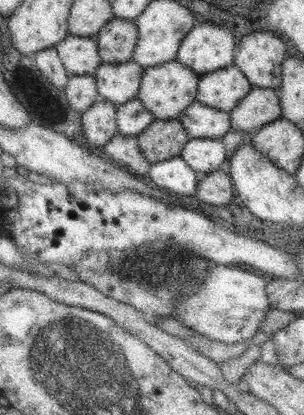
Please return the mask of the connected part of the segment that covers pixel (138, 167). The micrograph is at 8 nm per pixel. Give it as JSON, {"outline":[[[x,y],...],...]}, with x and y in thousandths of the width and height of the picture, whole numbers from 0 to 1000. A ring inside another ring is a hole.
{"outline":[[[388,318],[345,347],[339,364],[365,378],[365,388],[411,400],[431,417],[474,422],[493,412],[500,390],[464,366],[454,330],[411,328]]]}

